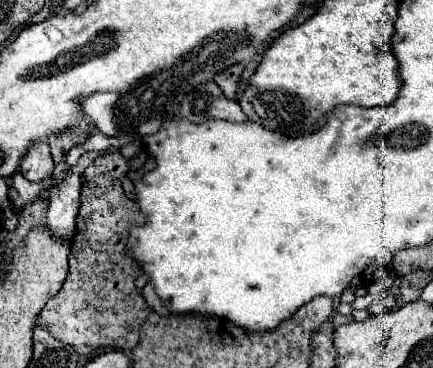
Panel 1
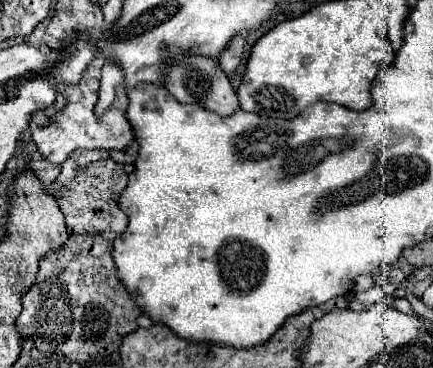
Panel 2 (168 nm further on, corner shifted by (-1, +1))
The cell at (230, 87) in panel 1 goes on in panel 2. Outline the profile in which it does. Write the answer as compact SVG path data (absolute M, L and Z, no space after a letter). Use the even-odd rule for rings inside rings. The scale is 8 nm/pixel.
M237 35L231 43L229 43L229 47L219 55L219 63L221 63L221 69L227 73L227 75L231 75L235 69L237 69L237 65L241 63L241 59L243 59L243 53L245 53L245 41L243 41L243 37L241 35Z

